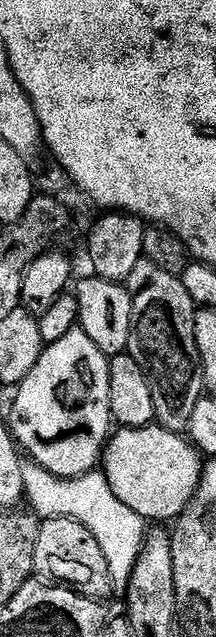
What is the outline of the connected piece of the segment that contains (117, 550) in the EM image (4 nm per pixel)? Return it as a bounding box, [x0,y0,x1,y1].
[24,462,146,593]

